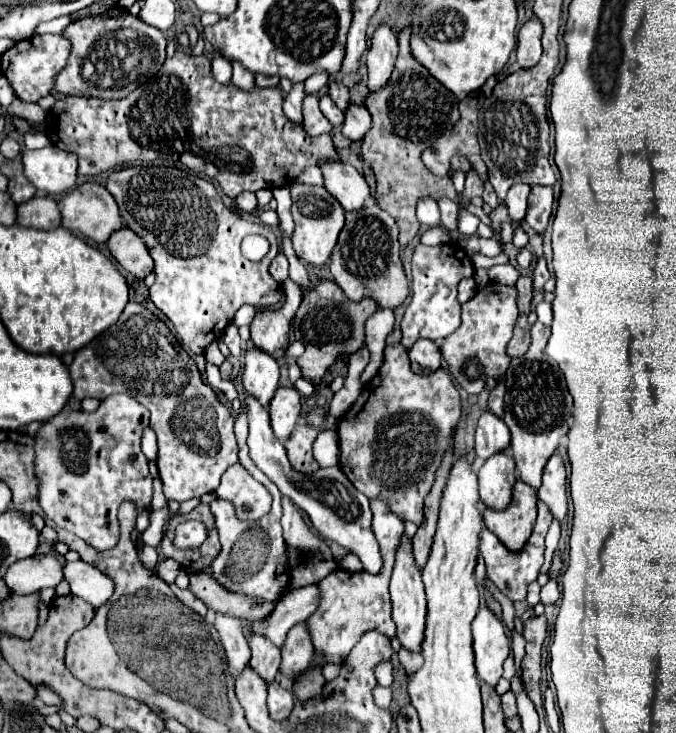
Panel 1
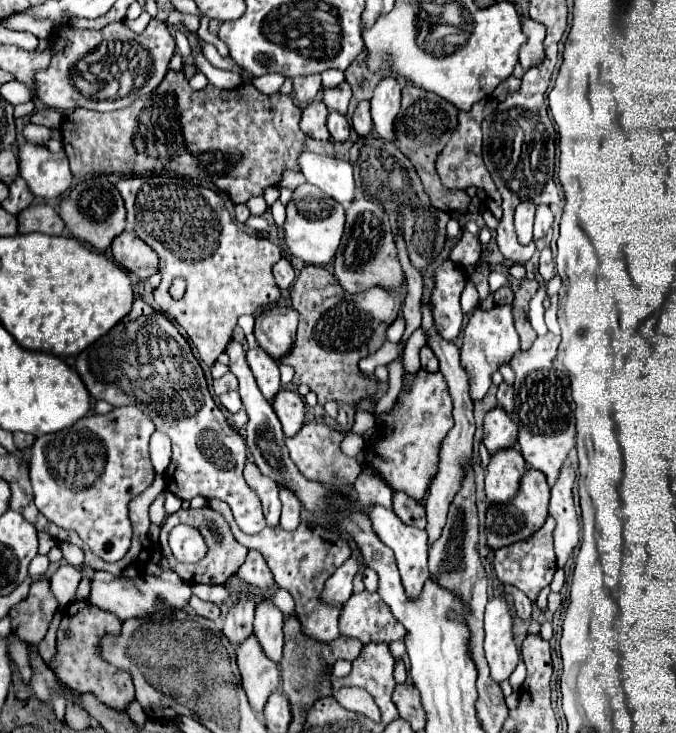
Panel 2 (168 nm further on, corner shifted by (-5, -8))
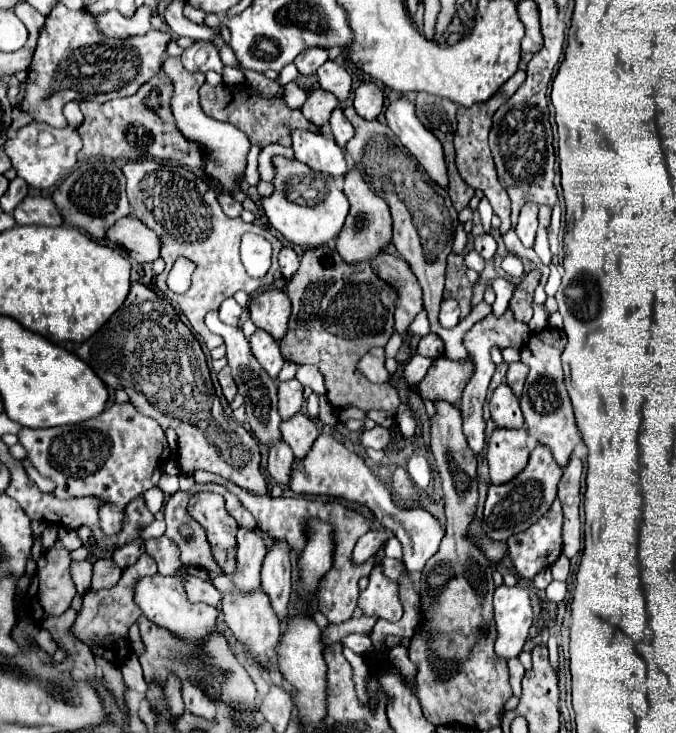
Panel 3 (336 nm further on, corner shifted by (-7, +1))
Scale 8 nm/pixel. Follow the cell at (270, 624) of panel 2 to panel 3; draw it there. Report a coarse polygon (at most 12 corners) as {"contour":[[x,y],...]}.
{"contour":[[276,542],[262,564],[262,590],[288,618],[292,556]]}

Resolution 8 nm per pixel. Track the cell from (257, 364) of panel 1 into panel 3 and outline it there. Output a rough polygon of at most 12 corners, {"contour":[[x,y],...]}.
{"contour":[[256,330],[250,348],[272,380],[284,364],[278,342],[268,332]]}

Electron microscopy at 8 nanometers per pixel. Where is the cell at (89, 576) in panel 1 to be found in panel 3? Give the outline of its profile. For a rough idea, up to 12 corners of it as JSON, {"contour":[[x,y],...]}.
{"contour":[[182,574],[134,586],[148,620],[190,644],[214,630],[216,608],[188,602]]}

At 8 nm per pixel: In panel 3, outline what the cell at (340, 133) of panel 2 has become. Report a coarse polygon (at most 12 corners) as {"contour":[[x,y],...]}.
{"contour":[[340,106],[332,112],[330,126],[338,146],[354,136],[354,128]]}

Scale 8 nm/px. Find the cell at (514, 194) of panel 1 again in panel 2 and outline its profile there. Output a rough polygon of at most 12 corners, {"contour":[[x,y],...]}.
{"contour":[[534,203],[516,207],[516,233],[522,245],[532,241]]}

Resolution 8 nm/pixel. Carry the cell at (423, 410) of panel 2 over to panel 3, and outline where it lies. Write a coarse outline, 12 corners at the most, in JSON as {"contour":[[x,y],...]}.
{"contour":[[436,358],[418,384],[420,400],[456,402],[472,362]]}

